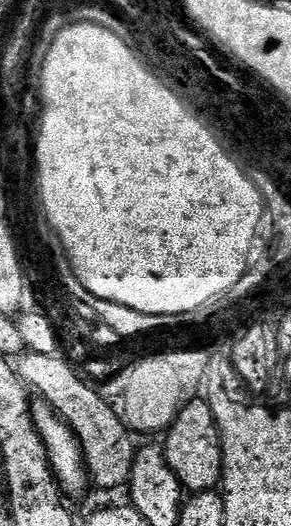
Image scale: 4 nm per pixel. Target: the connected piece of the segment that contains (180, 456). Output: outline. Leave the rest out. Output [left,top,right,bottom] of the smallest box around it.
[165,396,222,494]

